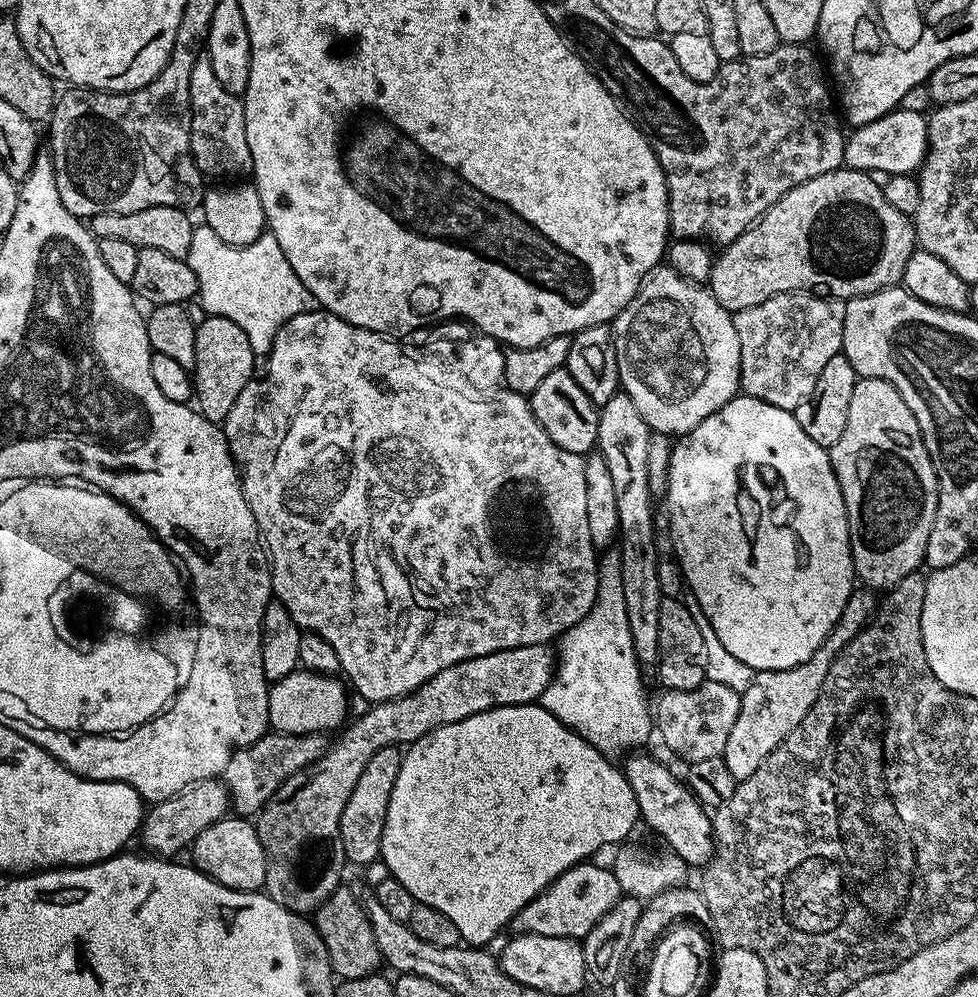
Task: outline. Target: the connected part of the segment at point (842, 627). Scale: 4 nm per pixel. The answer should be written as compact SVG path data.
M868 590L853 591L844 608L843 618L836 624L836 631L828 635L824 645L806 662L790 670L766 670L753 675L749 688L740 697L738 718L734 718L734 730L730 730L730 738L726 740L722 753L726 766L730 766L737 781L750 778L750 774L754 774L754 770L758 770L758 766L766 762L768 755L796 729L802 718L806 718L806 714L815 706L831 677L832 663L877 611L878 600L871 595L875 596Z

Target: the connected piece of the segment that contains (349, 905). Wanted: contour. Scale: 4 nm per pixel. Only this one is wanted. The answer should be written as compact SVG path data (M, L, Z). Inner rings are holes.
M347 886L336 888L334 894L330 894L330 898L320 904L314 913L314 923L333 973L341 981L373 975L379 969L376 967L381 967L378 942L374 942L374 930L368 921L365 905L362 900L360 904L359 898Z

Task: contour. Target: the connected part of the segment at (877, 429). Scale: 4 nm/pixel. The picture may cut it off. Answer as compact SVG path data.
M869 376L857 379L854 395L850 397L850 414L846 414L846 430L842 430L842 438L834 442L830 455L846 502L852 565L859 583L872 590L890 590L925 563L926 542L930 542L930 530L936 521L940 501L936 467L926 450L924 435L910 406L906 406L894 385Z

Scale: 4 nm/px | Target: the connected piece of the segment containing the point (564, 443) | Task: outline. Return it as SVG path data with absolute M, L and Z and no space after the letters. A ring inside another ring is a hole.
M567 367L546 374L546 378L542 378L542 382L538 382L538 386L530 393L530 403L534 418L542 426L542 430L546 430L546 434L562 450L588 454L597 447L600 408L597 401L568 372Z

